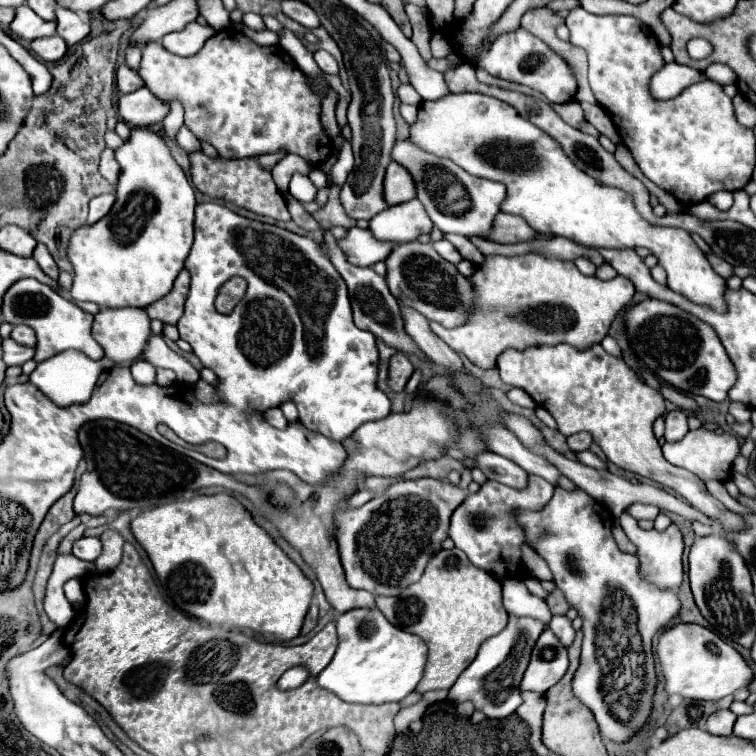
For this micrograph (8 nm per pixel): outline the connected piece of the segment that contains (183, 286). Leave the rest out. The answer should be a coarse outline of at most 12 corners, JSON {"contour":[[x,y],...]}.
{"contour":[[184,268],[164,298],[144,308],[150,318],[176,324],[184,312],[190,272]]}

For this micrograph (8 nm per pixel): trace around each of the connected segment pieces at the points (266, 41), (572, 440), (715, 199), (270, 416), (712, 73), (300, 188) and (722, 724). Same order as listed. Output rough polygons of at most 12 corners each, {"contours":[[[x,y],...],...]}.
{"contours":[[[246,28],[244,34],[262,46],[278,44],[278,34],[270,30]],[[580,432],[568,436],[568,446],[574,452],[588,450],[592,434]],[[718,192],[708,198],[720,210],[728,210],[734,202],[730,192]],[[270,408],[262,414],[270,426],[286,428],[288,420],[280,408]],[[720,63],[704,70],[718,84],[736,84],[736,72]],[[296,172],[290,192],[300,202],[314,202],[318,188]],[[730,710],[714,712],[706,730],[716,736],[730,736],[736,714]]]}

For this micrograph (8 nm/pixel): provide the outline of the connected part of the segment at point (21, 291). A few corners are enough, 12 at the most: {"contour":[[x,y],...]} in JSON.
{"contour":[[34,278],[6,290],[2,320],[38,338],[36,362],[64,350],[100,360],[94,316]]}

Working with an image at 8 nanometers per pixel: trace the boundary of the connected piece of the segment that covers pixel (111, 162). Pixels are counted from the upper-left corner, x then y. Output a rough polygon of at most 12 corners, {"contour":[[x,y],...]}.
{"contour":[[106,148],[100,158],[100,174],[116,184],[120,168],[114,150]]}

